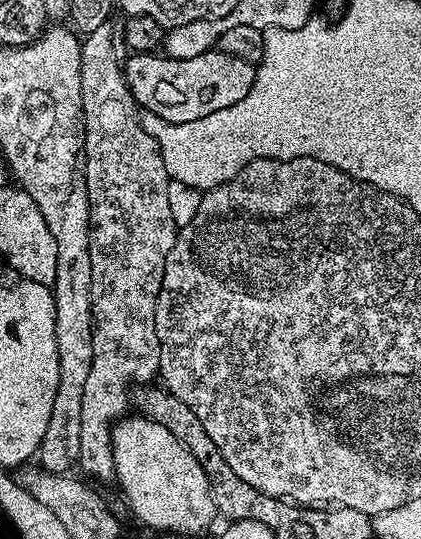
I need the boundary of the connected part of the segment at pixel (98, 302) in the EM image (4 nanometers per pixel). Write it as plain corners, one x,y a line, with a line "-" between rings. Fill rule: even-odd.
105,25
88,32
81,40
82,52
80,53
80,93
82,94
82,120
86,126
86,154
84,156
84,166
86,168
86,192
88,193
88,205
90,206
90,260
92,261
92,317
94,318
94,328
92,329
92,369
88,369
88,382
84,384
84,409
80,409
80,453
76,463
83,476
91,475
100,482
111,482
114,479
114,458
112,457
112,441
110,440
110,428
115,422
127,414
126,410
132,407
132,388
135,385
146,385
150,379
159,374
160,365
160,345
156,337
156,305
158,304
158,294
162,288
162,278
164,277
164,265
168,261
168,253
172,253
172,245
176,228
172,221
172,212
168,206
168,185
171,177
166,171
164,157
160,153
160,145
144,129
138,120
139,106
134,101
134,94
131,93
129,85
126,83
126,76
120,66
120,59
114,56
114,39
116,31
110,25

